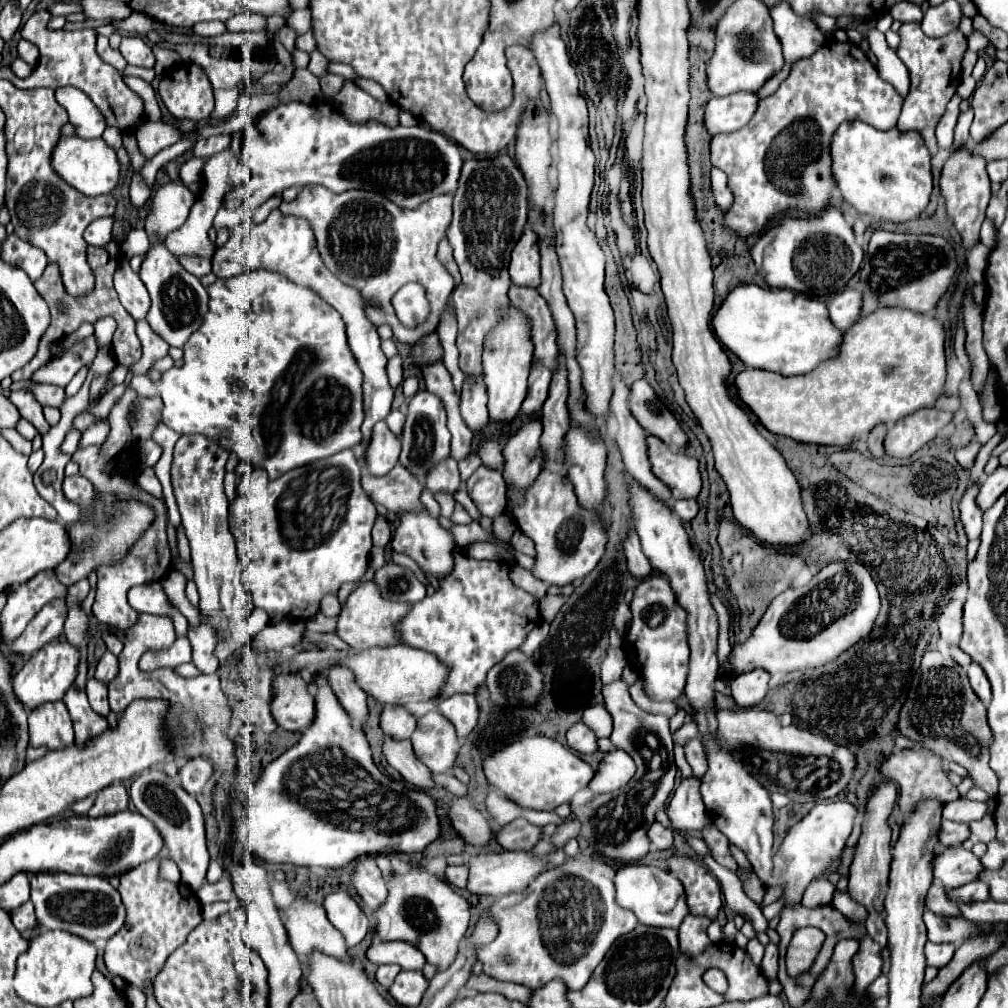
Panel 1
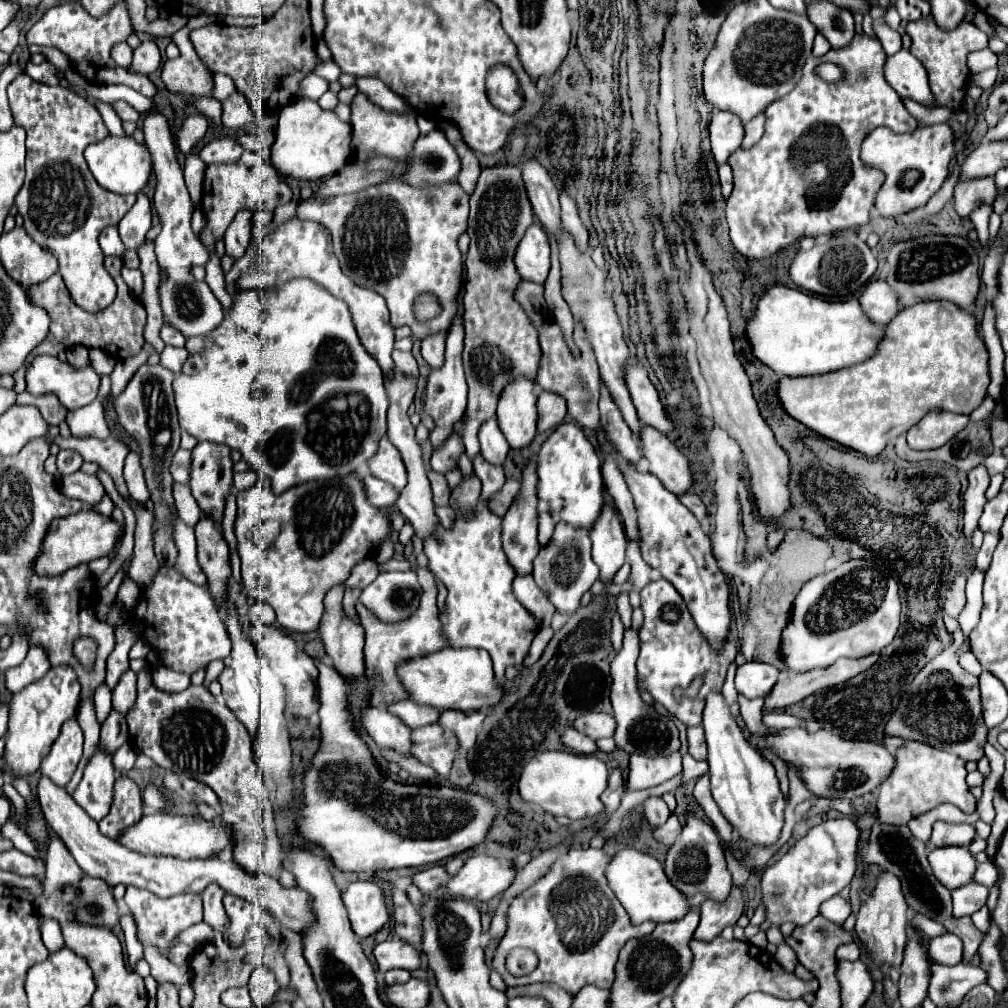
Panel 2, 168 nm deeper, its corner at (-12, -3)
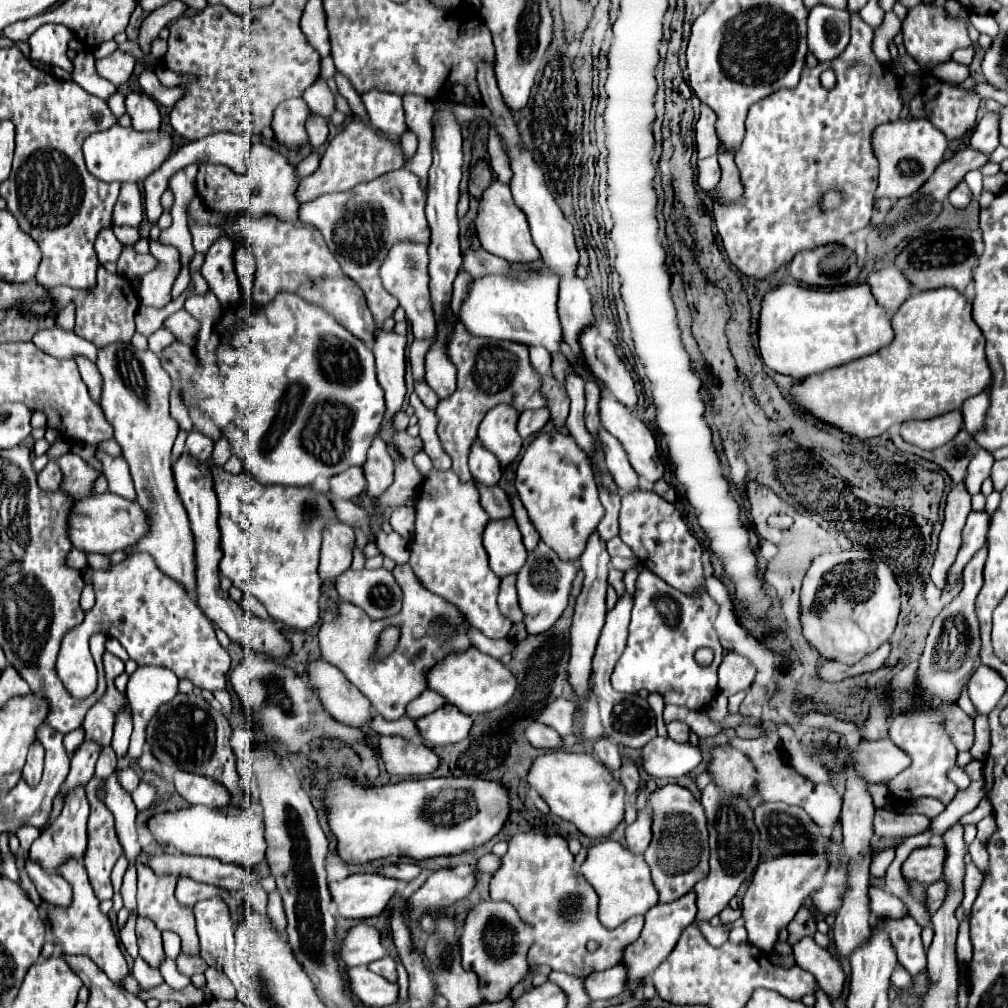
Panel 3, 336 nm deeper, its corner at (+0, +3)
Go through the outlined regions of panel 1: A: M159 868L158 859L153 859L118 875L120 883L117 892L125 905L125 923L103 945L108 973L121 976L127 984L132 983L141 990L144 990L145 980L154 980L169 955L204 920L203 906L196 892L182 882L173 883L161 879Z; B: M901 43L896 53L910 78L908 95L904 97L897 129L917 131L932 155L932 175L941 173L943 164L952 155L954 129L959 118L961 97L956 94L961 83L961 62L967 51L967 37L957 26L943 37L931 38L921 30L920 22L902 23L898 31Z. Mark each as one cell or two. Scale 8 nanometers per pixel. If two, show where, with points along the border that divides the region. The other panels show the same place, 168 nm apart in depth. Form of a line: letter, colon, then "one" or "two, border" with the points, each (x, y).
A: one
B: two, border (956, 94), (946, 104), (943, 116), (935, 127), (937, 149), (932, 155)

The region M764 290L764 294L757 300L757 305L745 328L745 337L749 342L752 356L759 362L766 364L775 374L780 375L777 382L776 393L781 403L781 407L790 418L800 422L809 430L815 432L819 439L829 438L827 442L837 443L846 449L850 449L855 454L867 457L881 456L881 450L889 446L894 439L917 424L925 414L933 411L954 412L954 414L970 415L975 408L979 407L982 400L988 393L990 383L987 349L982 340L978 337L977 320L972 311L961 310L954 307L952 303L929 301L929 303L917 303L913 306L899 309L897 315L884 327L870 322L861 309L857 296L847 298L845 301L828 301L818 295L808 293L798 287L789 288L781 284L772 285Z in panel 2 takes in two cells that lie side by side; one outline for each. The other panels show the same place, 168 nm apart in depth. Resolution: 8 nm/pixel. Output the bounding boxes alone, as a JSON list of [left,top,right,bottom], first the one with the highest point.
[[745,284,883,376],[776,301,990,457]]

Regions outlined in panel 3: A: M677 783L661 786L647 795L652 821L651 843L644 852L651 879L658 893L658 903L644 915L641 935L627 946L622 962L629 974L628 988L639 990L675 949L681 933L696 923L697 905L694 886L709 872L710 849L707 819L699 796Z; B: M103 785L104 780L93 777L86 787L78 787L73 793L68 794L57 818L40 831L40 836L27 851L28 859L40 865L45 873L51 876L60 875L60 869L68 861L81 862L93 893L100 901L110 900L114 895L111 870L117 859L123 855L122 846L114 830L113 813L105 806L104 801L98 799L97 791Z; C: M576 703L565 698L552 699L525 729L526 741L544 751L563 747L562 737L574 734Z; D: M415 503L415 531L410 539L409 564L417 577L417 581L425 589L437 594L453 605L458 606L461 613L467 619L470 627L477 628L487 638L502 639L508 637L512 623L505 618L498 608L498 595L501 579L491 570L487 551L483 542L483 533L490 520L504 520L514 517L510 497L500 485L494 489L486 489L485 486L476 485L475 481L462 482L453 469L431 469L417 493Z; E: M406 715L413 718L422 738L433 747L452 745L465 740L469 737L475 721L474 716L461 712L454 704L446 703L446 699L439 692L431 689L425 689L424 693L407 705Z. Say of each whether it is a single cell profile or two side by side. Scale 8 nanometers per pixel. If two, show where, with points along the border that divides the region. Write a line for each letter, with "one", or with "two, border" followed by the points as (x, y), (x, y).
A: two, border (693, 891), (687, 891), (671, 901), (658, 903)
B: two, border (85, 787), (89, 813), (86, 828), (87, 847), (81, 862)
C: two, border (533, 721), (545, 723), (561, 737)
D: two, border (477, 485), (479, 503), (490, 519)
E: two, border (445, 702), (441, 707), (414, 720)

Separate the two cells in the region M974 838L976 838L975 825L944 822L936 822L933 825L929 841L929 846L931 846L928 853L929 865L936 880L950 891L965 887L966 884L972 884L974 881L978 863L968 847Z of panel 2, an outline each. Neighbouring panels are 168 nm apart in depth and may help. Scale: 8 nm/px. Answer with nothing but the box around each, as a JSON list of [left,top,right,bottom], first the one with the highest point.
[[929,822,976,848],[928,847,978,891]]

